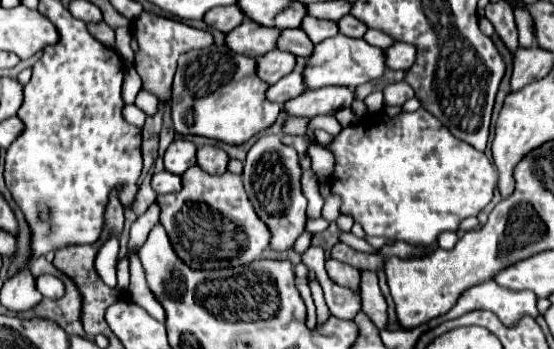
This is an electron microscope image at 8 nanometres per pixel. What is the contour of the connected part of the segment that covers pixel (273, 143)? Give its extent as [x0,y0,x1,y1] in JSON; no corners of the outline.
[243,135,307,251]

